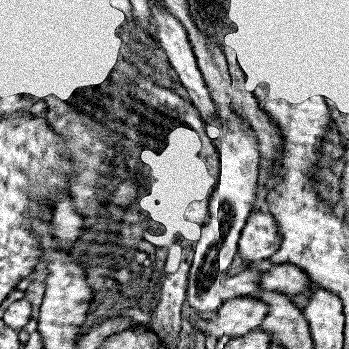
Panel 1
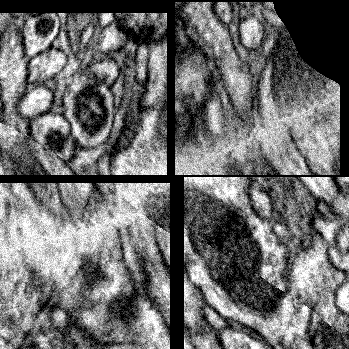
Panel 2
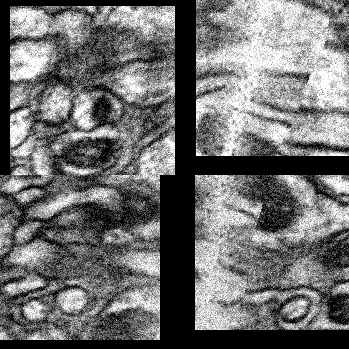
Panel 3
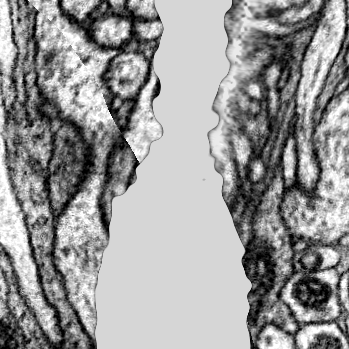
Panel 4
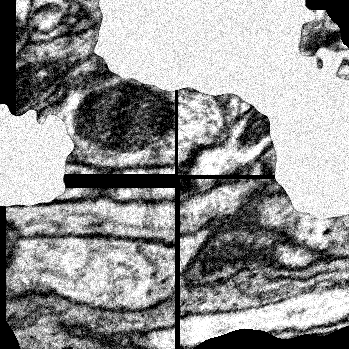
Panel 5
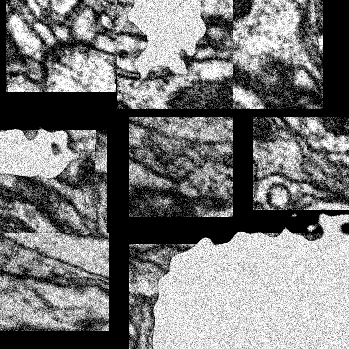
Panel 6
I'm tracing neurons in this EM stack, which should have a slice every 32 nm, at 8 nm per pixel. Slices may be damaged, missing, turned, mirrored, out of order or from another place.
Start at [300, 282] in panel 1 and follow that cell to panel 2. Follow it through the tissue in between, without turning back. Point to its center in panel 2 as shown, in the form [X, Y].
[37, 102]

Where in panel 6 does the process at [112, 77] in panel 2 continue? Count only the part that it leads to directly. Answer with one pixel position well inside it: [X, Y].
[64, 5]

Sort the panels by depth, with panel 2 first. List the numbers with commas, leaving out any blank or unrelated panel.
2, 6, 3, 5, 4, 1

